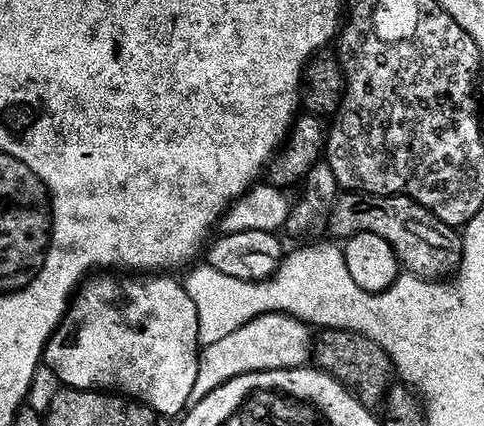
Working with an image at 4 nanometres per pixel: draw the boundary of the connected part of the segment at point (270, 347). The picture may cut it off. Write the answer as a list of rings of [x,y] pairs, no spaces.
[[[260,315],[252,319],[242,328],[235,329],[235,333],[223,337],[223,341],[215,341],[215,345],[200,352],[198,377],[190,404],[203,401],[203,397],[211,397],[215,389],[227,385],[227,381],[235,381],[235,377],[306,366],[315,355],[315,335],[312,333],[310,324],[301,323],[289,315]]]

